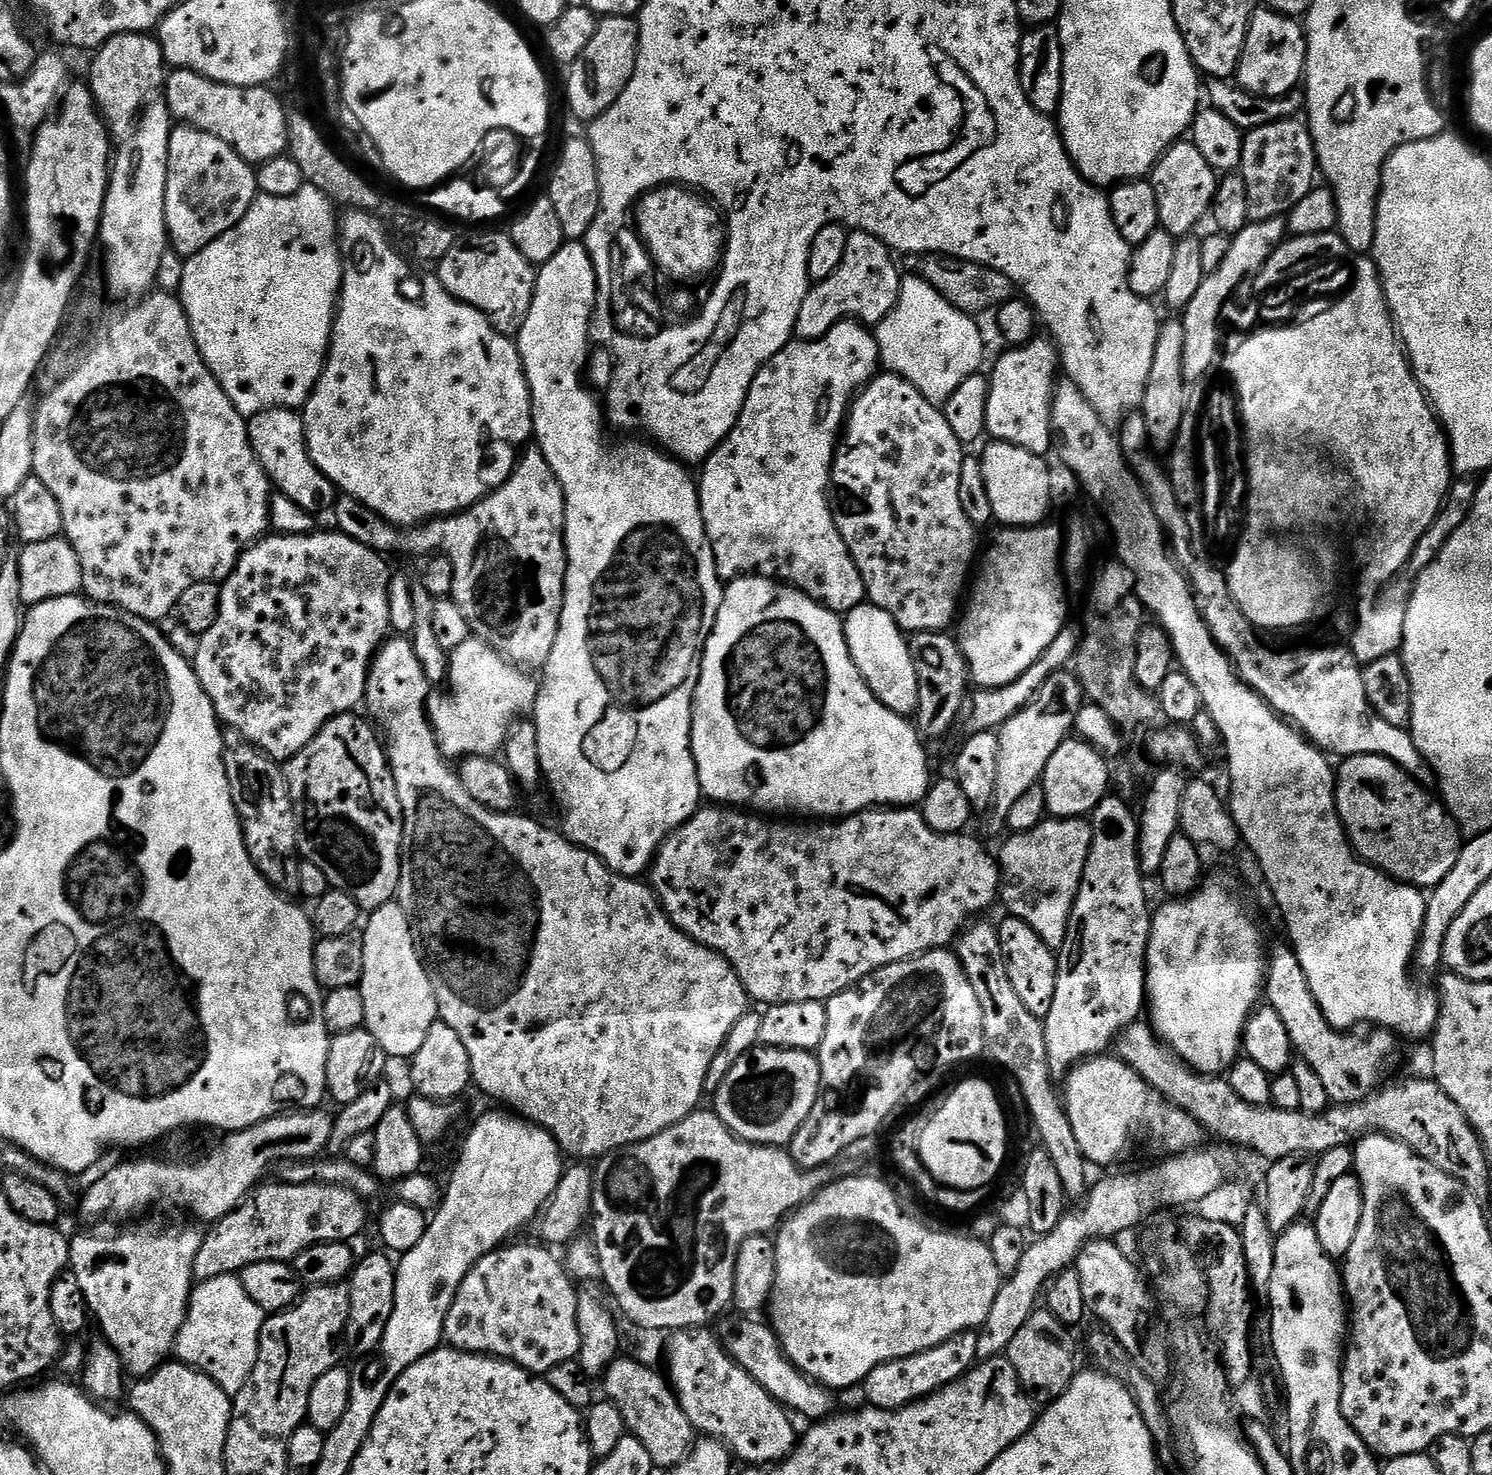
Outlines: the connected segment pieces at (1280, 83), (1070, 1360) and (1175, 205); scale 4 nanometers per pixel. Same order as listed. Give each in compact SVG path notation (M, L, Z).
M1257 7L1248 23L1235 83L1248 92L1271 94L1273 97L1285 96L1303 81L1307 53L1306 28L1299 19L1283 16L1273 8Z
M1037 1310L1026 1318L1022 1330L1014 1334L1010 1341L1006 1358L1018 1374L1018 1382L1033 1401L1051 1402L1058 1399L1070 1386L1078 1371L1076 1365L1076 1344L1072 1341L1069 1325L1058 1322L1054 1314L1046 1310Z
M1181 138L1171 144L1156 161L1150 179L1154 195L1158 198L1160 228L1177 238L1195 233L1196 227L1211 213L1218 179L1217 172L1212 169L1210 162L1206 162L1198 146L1194 146L1188 138Z

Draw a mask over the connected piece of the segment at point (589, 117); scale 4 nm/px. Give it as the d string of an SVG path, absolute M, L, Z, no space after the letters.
M606 16L597 19L594 39L586 46L584 68L572 66L568 72L568 108L583 122L596 120L618 102L622 90L634 78L634 66L638 62L640 49L640 25L631 16Z

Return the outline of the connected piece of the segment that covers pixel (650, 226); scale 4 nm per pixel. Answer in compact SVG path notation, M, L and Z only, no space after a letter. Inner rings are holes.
M666 184L637 200L634 220L635 216L635 231L645 244L651 245L656 259L665 266L672 266L677 275L691 274L694 278L709 280L726 266L725 251L730 248L727 221L713 195L683 184Z

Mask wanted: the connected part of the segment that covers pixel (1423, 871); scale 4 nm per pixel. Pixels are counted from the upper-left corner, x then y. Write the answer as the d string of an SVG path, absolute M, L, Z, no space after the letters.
M1350 756L1341 764L1344 765L1336 772L1336 809L1356 855L1373 868L1387 872L1393 880L1413 884L1421 890L1438 886L1438 882L1450 874L1462 847L1461 833L1447 807L1435 795L1432 797L1421 781L1409 776L1386 758Z

